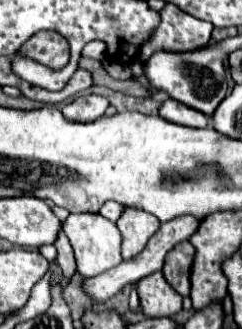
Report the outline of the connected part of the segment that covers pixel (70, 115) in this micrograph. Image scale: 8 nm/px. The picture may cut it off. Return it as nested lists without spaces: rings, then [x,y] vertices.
[[[85,95],[77,97],[73,103],[63,107],[63,115],[69,121],[79,121],[79,123],[89,123],[99,117],[103,117],[105,109],[109,107],[109,101],[101,95]]]

